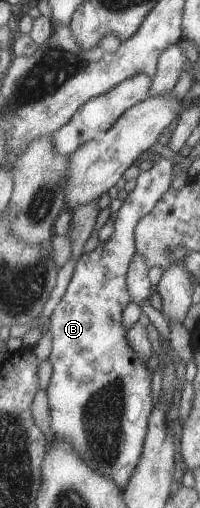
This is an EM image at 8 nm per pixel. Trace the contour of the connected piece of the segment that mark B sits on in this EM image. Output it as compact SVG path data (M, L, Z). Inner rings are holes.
M162 156L154 157L154 164L150 169L146 171L142 171L136 177L136 184L134 189L127 193L125 199L122 201L119 209L117 209L115 213L115 220L113 223L114 230L111 236L100 243L100 245L96 245L92 251L88 251L86 253L82 253L75 262L72 276L68 282L68 285L65 289L65 292L61 296L59 302L53 308L50 318L49 318L49 333L51 333L51 349L48 355L48 359L51 362L51 375L49 382L46 386L46 394L47 394L47 403L50 407L50 428L52 433L55 433L56 437L59 439L65 439L65 441L69 441L69 445L75 449L75 453L79 453L79 457L83 459L83 463L85 465L89 465L92 469L95 469L96 472L103 473L103 476L111 479L119 489L125 489L125 485L127 485L127 481L129 481L129 477L131 477L131 473L133 473L133 469L135 469L135 465L137 465L137 461L139 461L139 457L141 457L141 449L143 449L143 439L145 439L145 431L147 431L147 419L149 419L149 413L151 413L153 402L151 401L151 371L148 370L147 367L147 359L138 359L136 353L130 346L127 344L125 339L126 329L121 325L121 311L129 301L131 301L131 297L129 295L125 273L127 273L127 267L129 267L129 261L131 261L131 257L133 257L133 253L135 253L135 244L134 244L134 229L136 223L139 221L140 217L143 217L146 213L149 213L151 209L153 209L153 205L155 202L167 191L167 188L170 187L171 179L172 179L172 169L173 164L171 160L164 159Z

